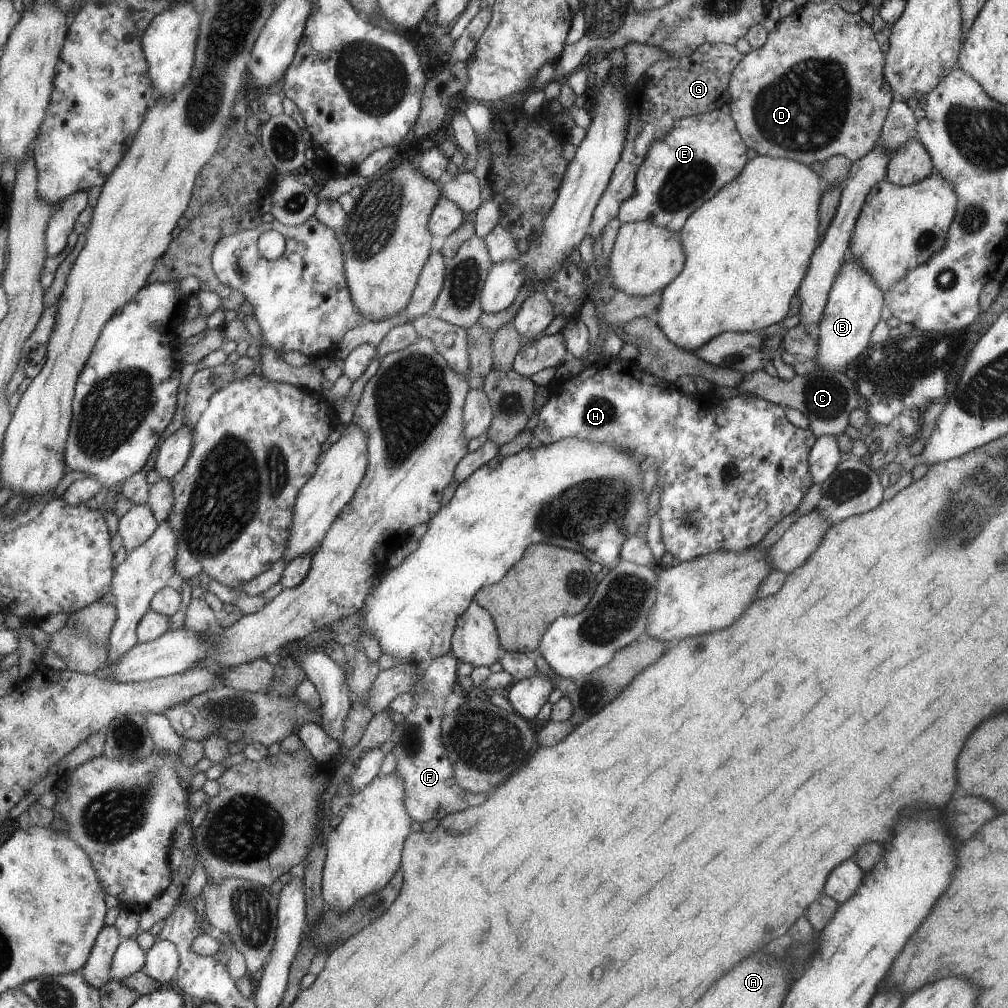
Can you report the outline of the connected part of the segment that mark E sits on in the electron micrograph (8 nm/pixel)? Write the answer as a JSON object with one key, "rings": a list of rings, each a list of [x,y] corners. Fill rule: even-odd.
{"rings":[[[719,109],[673,120],[667,134],[647,145],[647,154],[635,172],[633,190],[618,208],[619,222],[647,220],[677,234],[698,206],[734,180],[746,166],[746,143],[733,121]]]}

